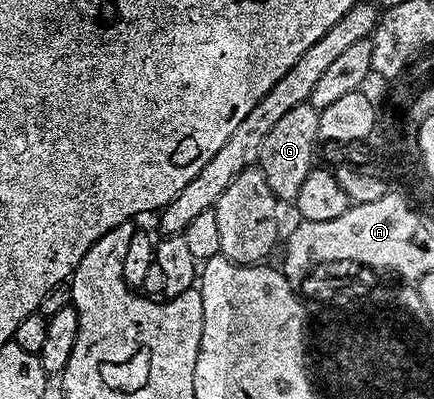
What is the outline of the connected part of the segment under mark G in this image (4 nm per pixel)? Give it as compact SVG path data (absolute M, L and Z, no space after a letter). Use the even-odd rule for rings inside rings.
M308 103L292 107L292 111L285 113L277 121L276 127L272 127L268 139L264 139L264 147L260 147L258 165L264 179L268 179L268 187L272 187L279 202L297 202L300 187L304 187L304 181L308 179L311 169L315 168L314 144L319 144L320 141L318 115L319 110L312 108Z

